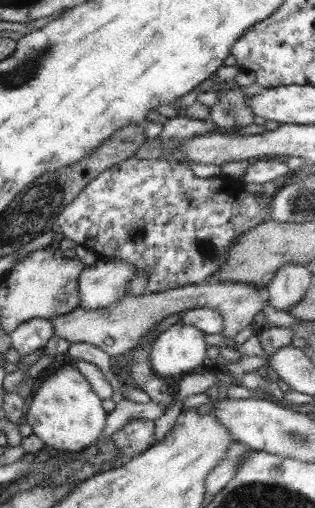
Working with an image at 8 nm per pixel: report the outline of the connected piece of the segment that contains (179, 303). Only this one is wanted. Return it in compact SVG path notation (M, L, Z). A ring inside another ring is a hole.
M207 280L201 284L170 289L159 293L146 293L138 296L123 296L110 306L101 309L87 310L81 307L71 310L63 316L51 318L53 336L59 336L72 342L88 342L97 346L109 357L117 357L133 349L139 338L156 323L158 324L169 314L183 312L195 308L210 308L217 311L223 320L221 336L235 337L239 330L251 322L260 319L263 306L267 304L265 289L240 283L217 283Z

